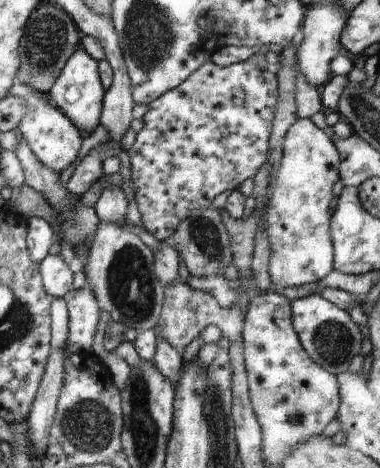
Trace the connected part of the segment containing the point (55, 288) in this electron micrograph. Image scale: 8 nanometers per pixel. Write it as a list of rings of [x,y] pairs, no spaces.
[[[48,255],[40,263],[44,288],[56,299],[66,299],[72,288],[73,272],[61,256]]]

